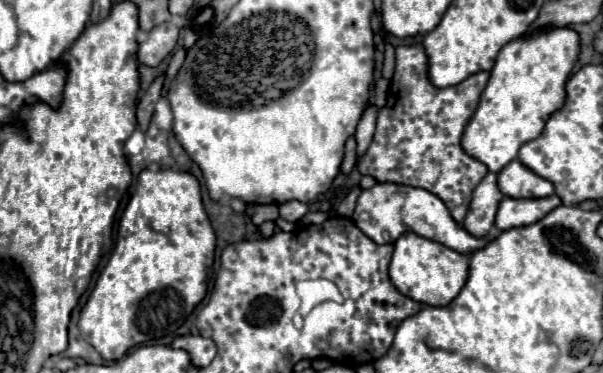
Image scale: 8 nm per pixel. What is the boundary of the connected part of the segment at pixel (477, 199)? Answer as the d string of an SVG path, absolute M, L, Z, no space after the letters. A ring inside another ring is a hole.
M489 172L481 180L481 184L473 190L471 206L463 220L463 228L467 232L471 232L473 236L479 236L479 238L487 236L493 228L497 206L499 206L501 198L503 198L503 194L497 188L497 174Z

